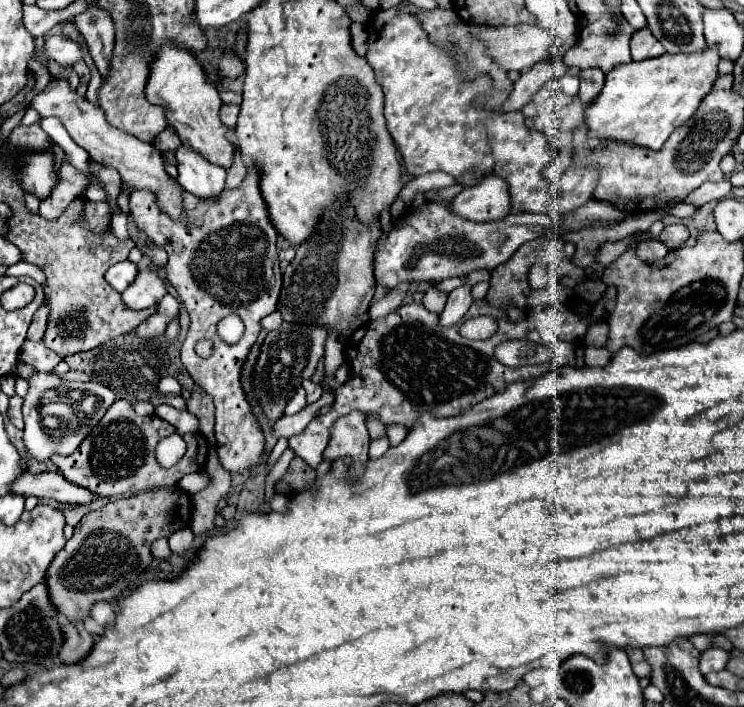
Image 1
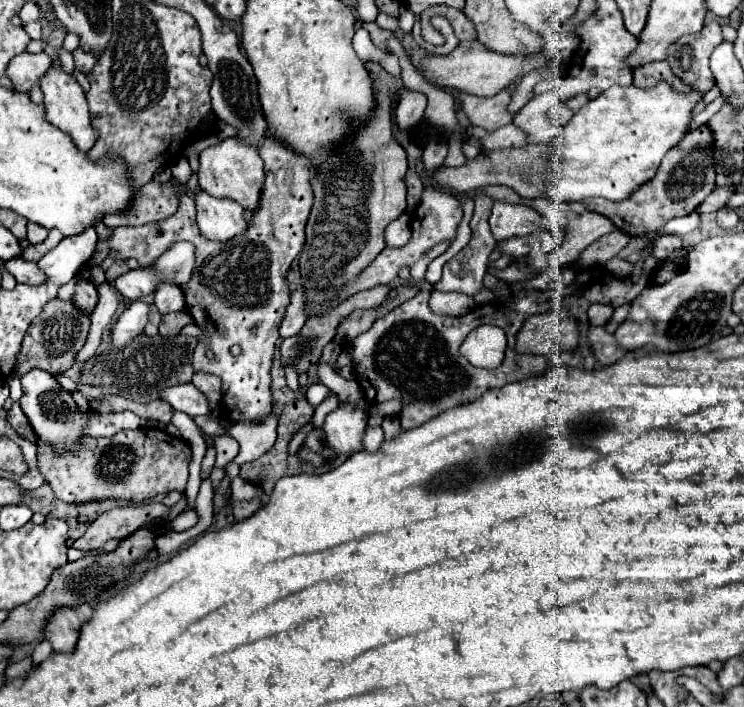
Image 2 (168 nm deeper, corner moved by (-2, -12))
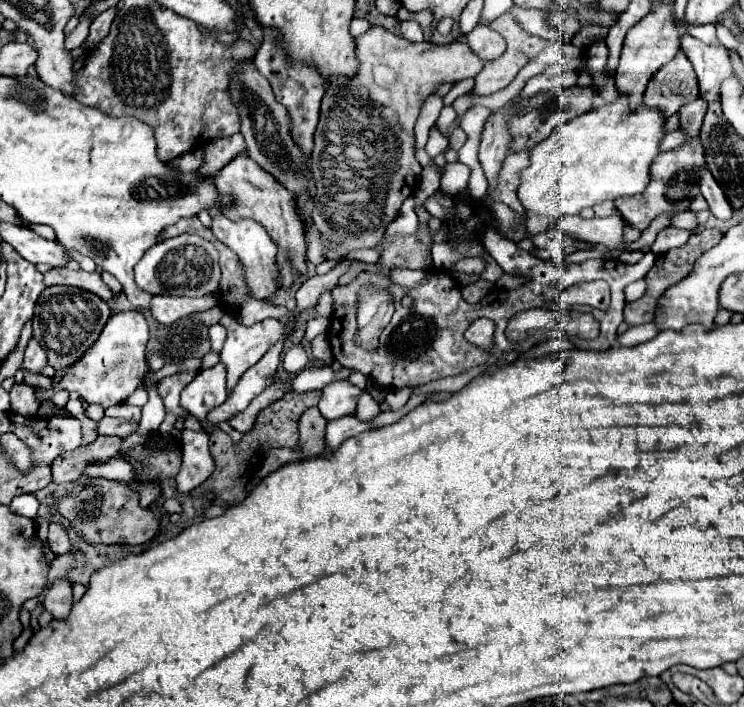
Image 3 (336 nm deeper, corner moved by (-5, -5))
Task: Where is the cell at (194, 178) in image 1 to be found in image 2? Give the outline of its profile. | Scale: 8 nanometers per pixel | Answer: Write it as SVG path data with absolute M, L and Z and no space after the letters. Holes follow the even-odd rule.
M198 190L194 194L194 202L200 232L210 240L230 240L248 226L244 210L232 198L214 198L206 190Z

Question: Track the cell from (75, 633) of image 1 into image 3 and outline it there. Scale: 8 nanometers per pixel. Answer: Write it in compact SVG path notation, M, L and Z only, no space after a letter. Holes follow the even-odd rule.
M55 579L47 591L45 591L45 599L43 605L45 609L55 617L67 617L71 611L71 603L73 603L73 595L71 595L71 583L67 579Z

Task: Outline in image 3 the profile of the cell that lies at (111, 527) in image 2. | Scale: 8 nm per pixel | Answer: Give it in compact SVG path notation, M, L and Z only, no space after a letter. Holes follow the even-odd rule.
M59 523L49 525L49 545L51 545L51 551L55 555L63 555L63 553L67 553L71 549L69 537L67 537L65 529Z

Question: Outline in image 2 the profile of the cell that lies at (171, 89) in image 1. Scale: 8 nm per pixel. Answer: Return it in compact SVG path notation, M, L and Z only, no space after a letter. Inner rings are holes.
M236 136L224 138L216 146L210 146L200 152L198 156L200 166L198 166L198 182L200 186L218 198L232 198L240 206L248 210L256 210L256 200L260 198L260 188L264 182L264 170L262 170L262 160L258 154L258 148L244 144Z

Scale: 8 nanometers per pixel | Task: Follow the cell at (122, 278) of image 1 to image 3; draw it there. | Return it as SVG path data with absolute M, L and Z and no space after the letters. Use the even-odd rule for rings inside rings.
M177 235L173 239L159 241L153 245L145 257L135 265L135 283L151 295L171 295L171 297L205 297L219 293L219 253L213 243L199 235Z

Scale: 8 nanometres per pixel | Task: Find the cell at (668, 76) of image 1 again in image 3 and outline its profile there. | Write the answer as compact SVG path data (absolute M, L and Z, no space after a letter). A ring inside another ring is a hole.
M619 97L613 103L607 103L591 113L579 115L559 129L555 129L545 141L537 143L529 151L529 167L519 173L521 183L517 187L517 197L527 213L527 233L537 235L547 231L551 225L555 225L559 219L567 215L579 215L581 209L593 207L607 199L627 197L643 193L649 181L649 165L659 153L659 141L663 139L663 125L665 119L659 113L659 109L651 111L647 105L641 105L635 113L627 109L627 99Z

